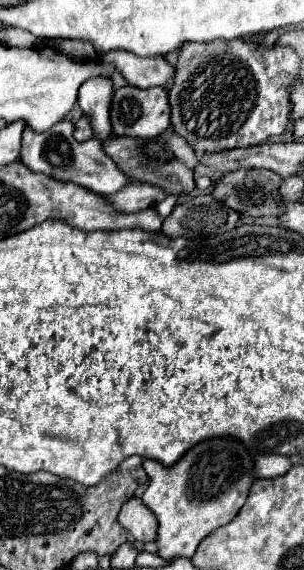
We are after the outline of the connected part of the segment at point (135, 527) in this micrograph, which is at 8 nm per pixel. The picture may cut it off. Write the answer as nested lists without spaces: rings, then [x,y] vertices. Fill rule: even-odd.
[[[132,496],[124,504],[122,516],[120,516],[120,524],[138,542],[154,542],[156,540],[156,532],[158,532],[156,516],[136,496]]]

